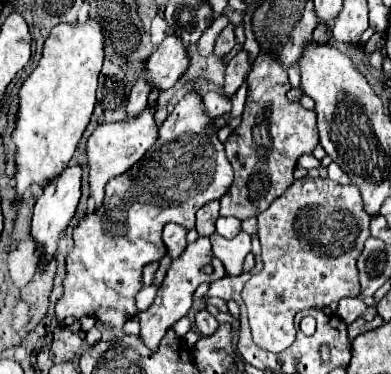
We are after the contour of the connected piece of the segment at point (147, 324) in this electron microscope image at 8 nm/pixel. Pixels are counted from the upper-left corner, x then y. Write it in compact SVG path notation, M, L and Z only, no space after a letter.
M198 237L198 241L190 243L186 249L184 249L184 255L180 255L180 259L172 261L160 289L158 289L158 295L156 295L156 301L152 303L152 307L148 311L142 311L138 313L138 319L140 319L140 337L144 339L144 343L154 351L160 343L160 339L164 337L166 329L170 329L178 319L182 319L190 307L192 307L192 299L194 299L194 291L198 289L200 283L204 281L216 281L220 277L224 277L226 271L224 271L224 265L220 263L220 259L216 259L212 255L212 249L210 249L210 239L208 237Z

